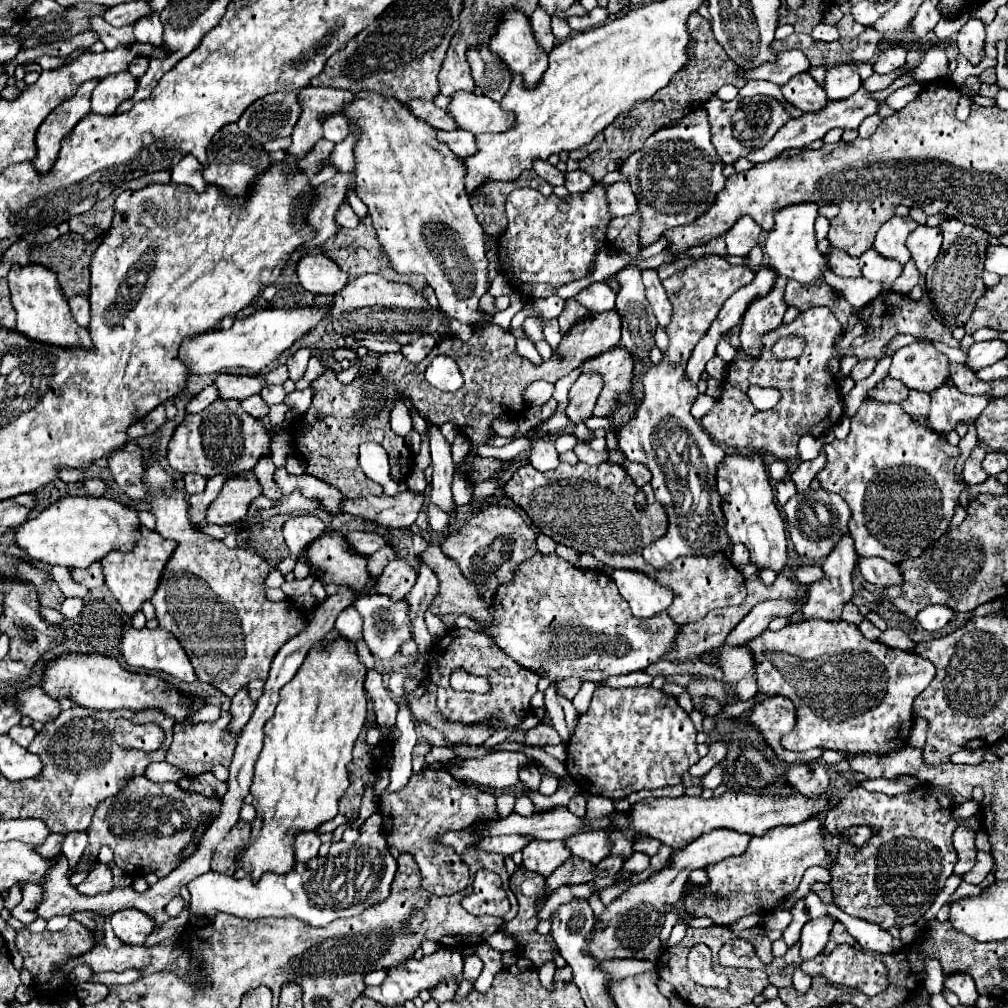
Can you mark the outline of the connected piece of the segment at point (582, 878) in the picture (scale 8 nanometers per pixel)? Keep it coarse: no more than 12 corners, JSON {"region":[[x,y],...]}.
{"region":[[571,855],[546,879],[548,897],[562,885],[593,881],[596,865]]}

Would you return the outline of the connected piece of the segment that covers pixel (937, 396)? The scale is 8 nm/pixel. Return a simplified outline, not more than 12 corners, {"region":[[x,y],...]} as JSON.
{"region":[[952,380],[932,390],[930,426],[946,434],[974,422],[988,396],[966,396]]}

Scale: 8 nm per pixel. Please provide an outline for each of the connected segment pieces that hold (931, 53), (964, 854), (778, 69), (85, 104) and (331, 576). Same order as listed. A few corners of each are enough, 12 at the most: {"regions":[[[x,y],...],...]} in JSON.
{"regions":[[[934,45],[918,67],[889,87],[872,92],[885,100],[914,82],[946,80],[951,75],[944,49]],[[958,828],[954,874],[964,876],[976,864],[974,832]],[[800,50],[780,52],[776,62],[738,70],[746,82],[760,78],[784,86],[810,68]],[[78,88],[36,132],[42,174],[54,164],[60,142],[90,112],[92,88]],[[338,530],[308,544],[304,564],[322,584],[376,594],[368,558]]]}

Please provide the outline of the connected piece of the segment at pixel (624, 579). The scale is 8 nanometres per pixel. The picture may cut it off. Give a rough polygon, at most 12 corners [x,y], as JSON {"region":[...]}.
{"region":[[642,572],[612,580],[638,620],[672,604],[672,592]]}

